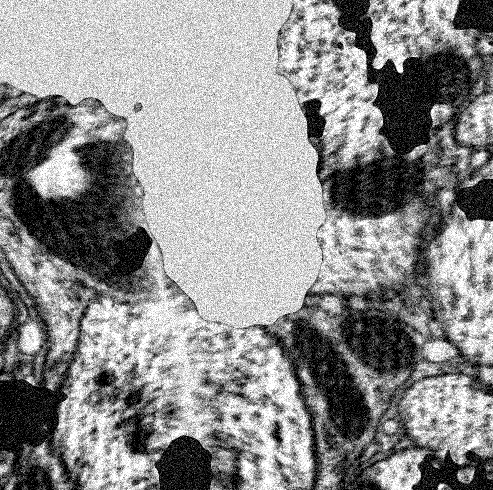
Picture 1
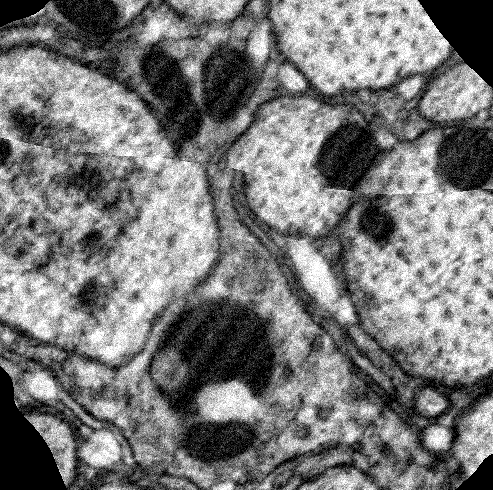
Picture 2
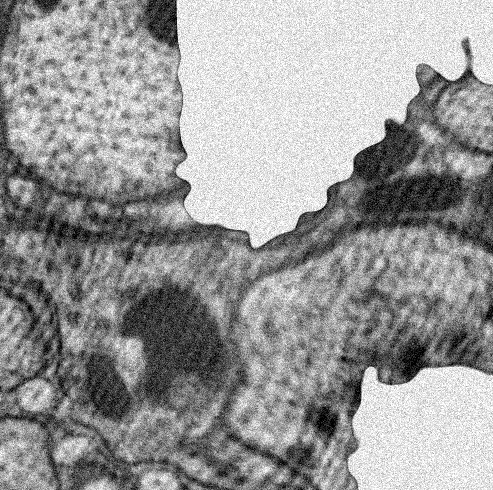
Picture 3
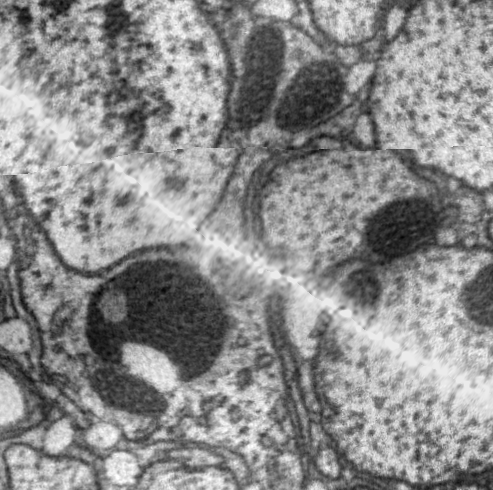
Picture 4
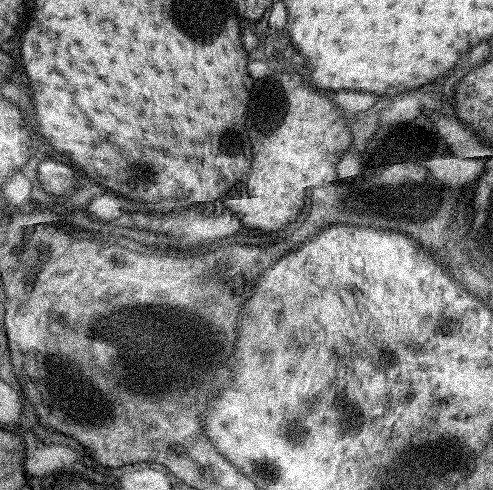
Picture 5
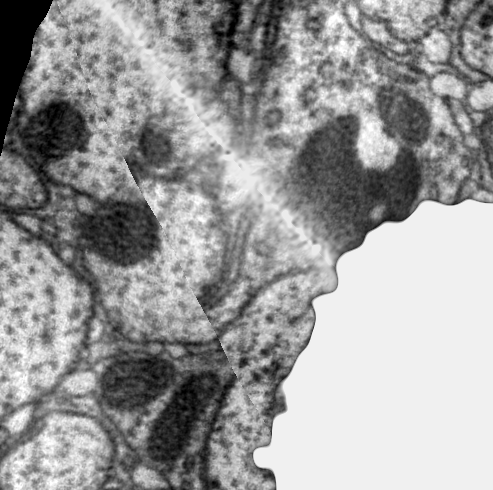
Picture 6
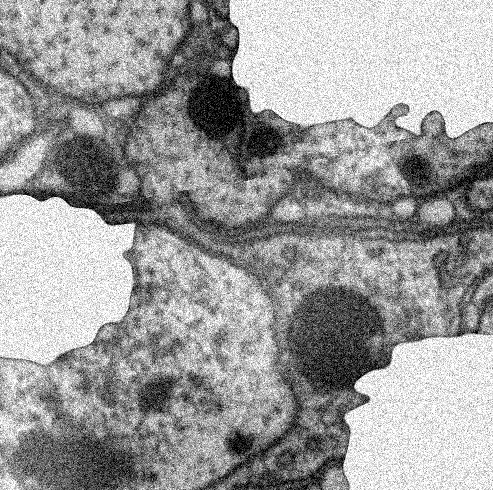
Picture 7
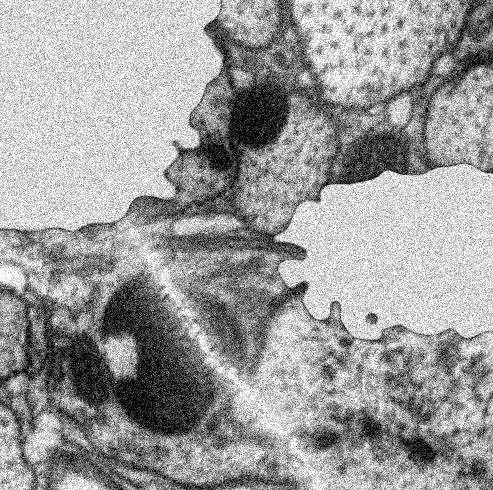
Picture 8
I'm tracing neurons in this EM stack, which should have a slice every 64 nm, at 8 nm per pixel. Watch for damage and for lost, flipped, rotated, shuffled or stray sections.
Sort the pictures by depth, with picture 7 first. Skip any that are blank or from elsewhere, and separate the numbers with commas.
7, 5, 3, 2, 4, 6, 1, 8

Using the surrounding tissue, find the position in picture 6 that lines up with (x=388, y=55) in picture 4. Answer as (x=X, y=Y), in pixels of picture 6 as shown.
(x=39, y=391)

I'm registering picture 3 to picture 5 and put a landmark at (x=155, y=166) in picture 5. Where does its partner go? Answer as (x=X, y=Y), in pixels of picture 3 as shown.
(x=104, y=161)

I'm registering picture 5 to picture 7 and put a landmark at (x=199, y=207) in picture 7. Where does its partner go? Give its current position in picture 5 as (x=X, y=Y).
(x=297, y=209)

